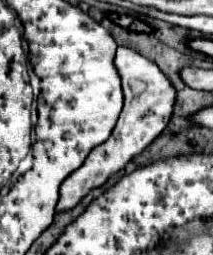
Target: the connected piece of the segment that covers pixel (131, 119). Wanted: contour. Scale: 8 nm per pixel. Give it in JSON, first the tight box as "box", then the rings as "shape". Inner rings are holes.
{"box":[57,47,177,211],"shape":[[[119,47],[115,65],[117,65],[117,71],[121,73],[125,107],[121,111],[121,117],[115,125],[111,137],[105,143],[97,145],[97,149],[93,149],[93,153],[89,153],[85,165],[81,169],[77,169],[77,173],[71,173],[69,179],[65,179],[65,185],[61,185],[61,197],[57,203],[57,211],[67,211],[67,209],[75,207],[91,189],[101,187],[109,179],[109,175],[123,169],[155,137],[161,135],[161,131],[167,127],[167,123],[173,115],[177,91],[175,91],[173,83],[169,81],[169,77],[157,67],[155,61],[143,57],[141,53],[137,53],[129,47]]]}

